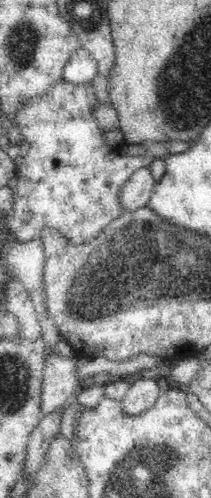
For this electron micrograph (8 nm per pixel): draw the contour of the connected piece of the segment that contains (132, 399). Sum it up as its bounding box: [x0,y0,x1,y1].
[122,378,162,416]

